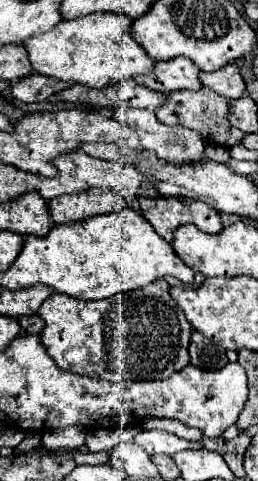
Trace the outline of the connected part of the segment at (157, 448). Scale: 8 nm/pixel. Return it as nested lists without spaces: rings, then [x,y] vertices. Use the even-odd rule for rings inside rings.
[[[142,431],[134,437],[134,441],[148,453],[148,455],[174,455],[182,449],[202,449],[200,441],[186,441],[168,431]]]

